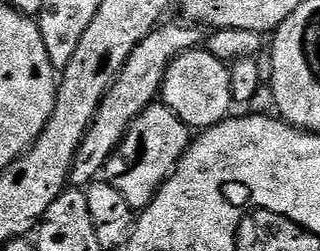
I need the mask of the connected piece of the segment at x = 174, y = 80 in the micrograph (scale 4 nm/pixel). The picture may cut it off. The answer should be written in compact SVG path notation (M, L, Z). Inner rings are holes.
M203 47L189 49L175 58L167 67L161 84L160 100L190 130L204 131L212 125L218 125L230 116L235 102L232 95L232 75L226 62L215 59Z

